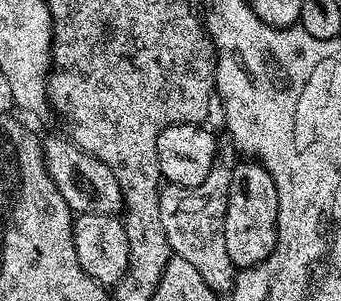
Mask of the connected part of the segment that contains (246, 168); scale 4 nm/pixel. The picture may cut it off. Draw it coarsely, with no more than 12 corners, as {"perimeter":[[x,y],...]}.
{"perimeter":[[259,162],[233,165],[227,255],[253,269],[275,251],[279,195]]}

